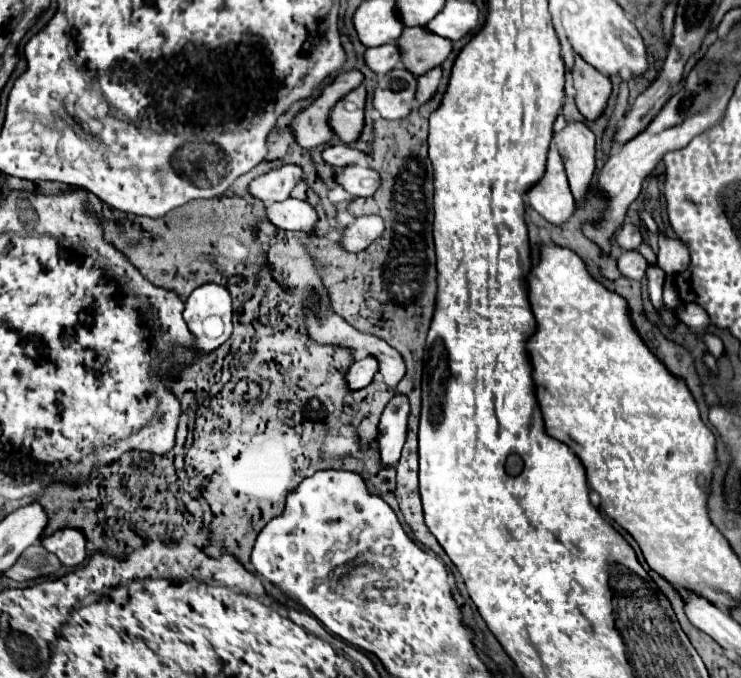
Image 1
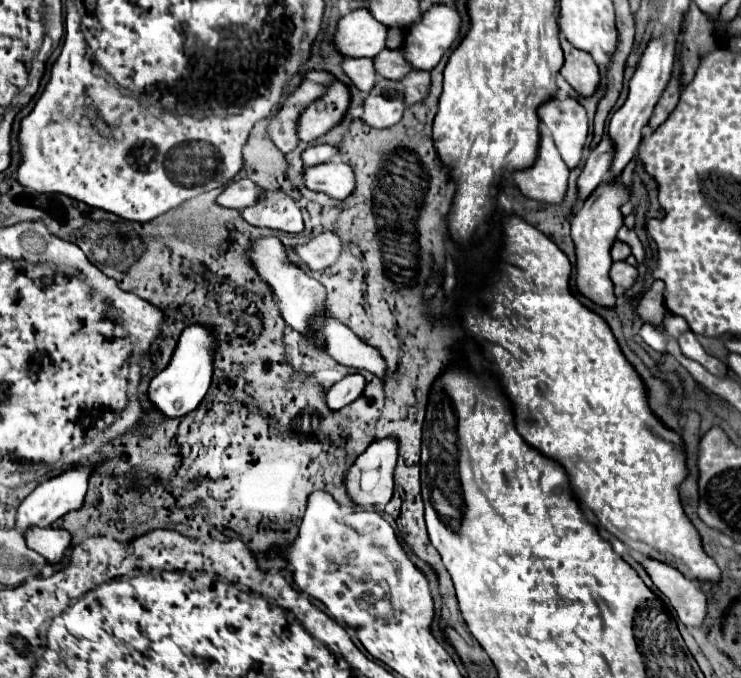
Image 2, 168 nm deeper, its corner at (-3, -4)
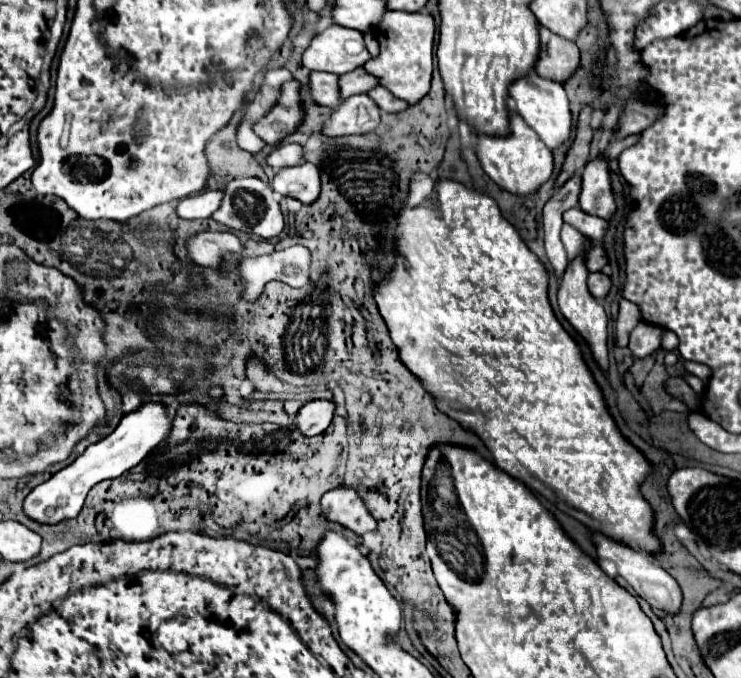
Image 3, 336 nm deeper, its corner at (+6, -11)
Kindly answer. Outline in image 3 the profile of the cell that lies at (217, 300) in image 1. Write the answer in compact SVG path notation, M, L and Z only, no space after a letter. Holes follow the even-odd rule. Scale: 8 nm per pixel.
M144 403L138 411L122 417L120 425L106 439L88 445L86 451L68 467L54 473L46 483L38 485L24 501L24 511L30 519L38 523L60 523L64 519L74 519L88 495L88 491L106 479L116 479L128 469L136 467L150 449L154 449L170 433L172 419L166 413L166 407L160 403Z

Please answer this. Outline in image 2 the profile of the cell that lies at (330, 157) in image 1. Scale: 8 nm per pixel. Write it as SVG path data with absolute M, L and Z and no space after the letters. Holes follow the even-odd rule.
M317 144L311 146L303 152L303 162L309 166L317 166L317 164L325 164L325 162L333 162L339 158L339 148L329 146L329 144Z

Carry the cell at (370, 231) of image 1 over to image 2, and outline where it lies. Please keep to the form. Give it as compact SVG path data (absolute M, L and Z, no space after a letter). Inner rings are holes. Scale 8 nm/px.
M323 232L303 246L297 246L297 260L309 264L313 270L331 266L343 252L343 240L337 232Z

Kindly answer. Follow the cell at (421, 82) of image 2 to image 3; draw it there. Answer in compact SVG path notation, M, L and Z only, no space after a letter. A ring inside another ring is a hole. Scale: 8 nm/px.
M374 87L368 91L370 99L378 105L378 109L388 111L388 113L398 113L402 109L406 109L406 103L402 103L400 99L394 99L394 95L390 95L388 91L382 91L382 87Z

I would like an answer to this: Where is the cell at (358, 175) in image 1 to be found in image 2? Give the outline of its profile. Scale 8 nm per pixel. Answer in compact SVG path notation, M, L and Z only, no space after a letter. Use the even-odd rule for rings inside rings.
M345 162L317 164L305 172L305 186L309 190L325 192L331 198L345 200L355 192L355 174L353 168Z

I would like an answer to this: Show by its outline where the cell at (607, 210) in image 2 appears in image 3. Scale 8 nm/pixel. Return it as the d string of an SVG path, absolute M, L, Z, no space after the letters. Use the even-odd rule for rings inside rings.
M582 251L574 261L568 263L568 269L566 269L566 273L564 273L562 281L560 281L560 289L558 289L558 305L560 305L562 317L588 343L594 361L606 373L608 371L608 351L606 351L606 323L608 323L608 319L606 319L606 313L604 313L602 305L596 303L596 299L586 291L588 273L586 273L584 257L586 257L586 251Z

